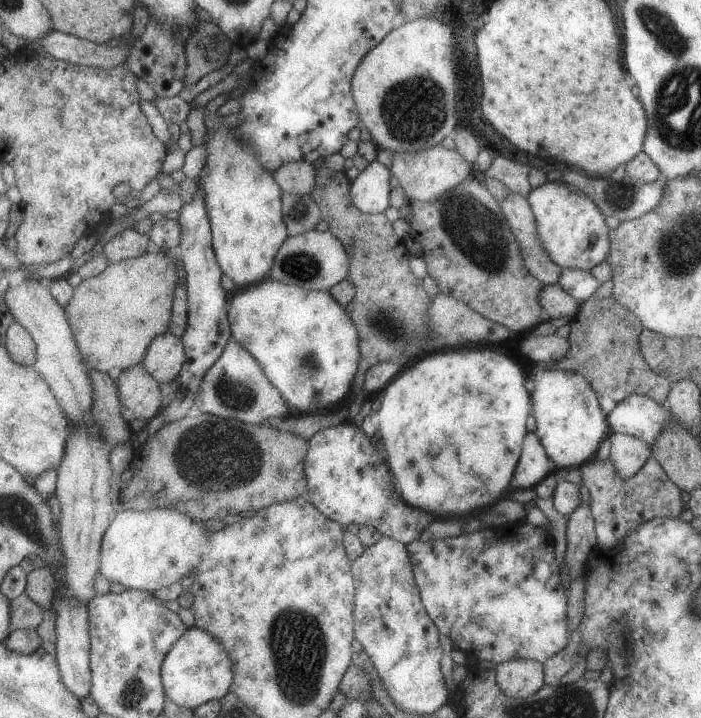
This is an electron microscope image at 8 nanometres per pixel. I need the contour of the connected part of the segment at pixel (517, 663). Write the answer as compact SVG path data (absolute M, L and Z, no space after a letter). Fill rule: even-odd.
M513 659L497 665L501 690L514 699L522 699L540 690L544 684L544 667L533 659Z

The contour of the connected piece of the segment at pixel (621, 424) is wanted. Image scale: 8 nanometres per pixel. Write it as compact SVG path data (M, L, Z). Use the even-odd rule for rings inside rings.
M629 395L606 415L611 433L640 438L650 448L665 423L679 423L662 404L645 395Z

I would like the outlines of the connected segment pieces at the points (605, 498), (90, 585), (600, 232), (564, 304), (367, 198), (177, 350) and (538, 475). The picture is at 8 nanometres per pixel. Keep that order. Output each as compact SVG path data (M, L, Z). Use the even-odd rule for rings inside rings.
M652 456L635 474L623 480L615 476L609 460L600 461L594 457L583 463L578 470L581 473L582 484L590 492L589 506L594 520L596 549L612 549L620 538L642 522L655 517L678 519L684 510L680 488L669 480Z
M30 276L7 289L5 298L16 320L33 335L38 346L35 367L48 380L73 426L65 456L58 466L56 496L61 506L59 528L66 558L65 581L70 591L88 606L88 602L97 596L94 578L100 573L105 533L120 511L112 497L114 468L111 454L106 451L108 446L94 419L93 379L76 341L66 307L53 296L47 282Z
M558 180L535 187L527 199L535 216L538 237L554 263L561 268L588 271L605 260L609 252L608 228L603 213L586 194Z
M557 283L541 287L539 301L547 320L554 318L569 320L573 318L580 303L569 296Z
M376 159L352 181L353 202L364 213L383 213L391 206L395 178L392 168Z
M170 330L157 336L149 345L144 365L161 383L179 378L186 359L186 346L183 337L178 337Z
M534 431L527 432L513 473L513 488L534 488L544 476L554 474L557 470L556 464L546 455L538 436Z

